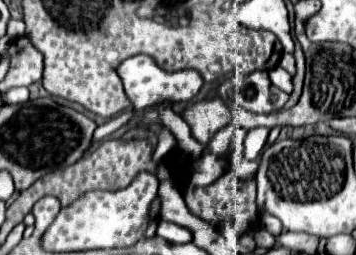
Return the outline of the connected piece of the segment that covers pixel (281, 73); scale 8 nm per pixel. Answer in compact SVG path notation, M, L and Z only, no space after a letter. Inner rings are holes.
M282 67L272 69L272 71L270 71L270 81L272 81L272 85L280 87L282 91L292 93L292 75L290 75L286 69L282 69Z

